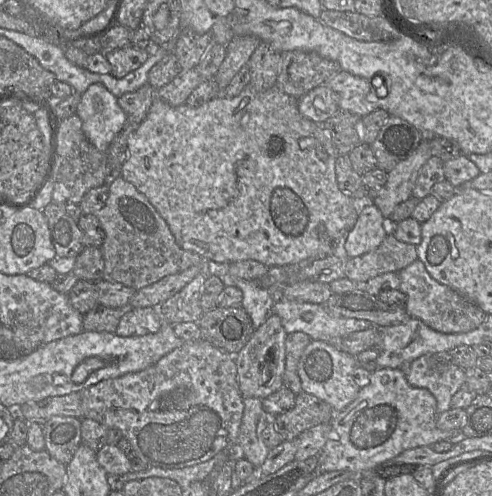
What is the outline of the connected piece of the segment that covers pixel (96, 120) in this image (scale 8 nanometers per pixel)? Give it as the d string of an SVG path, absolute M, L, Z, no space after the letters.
M101 84L90 85L82 94L76 114L82 121L82 130L86 138L102 153L106 153L109 145L126 122L126 114L119 106L118 98Z

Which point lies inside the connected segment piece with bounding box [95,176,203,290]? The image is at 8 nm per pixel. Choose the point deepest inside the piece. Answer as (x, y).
(139, 249)

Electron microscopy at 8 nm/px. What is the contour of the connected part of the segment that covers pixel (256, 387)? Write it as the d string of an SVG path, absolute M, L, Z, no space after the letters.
M271 314L268 319L253 333L249 342L235 355L238 374L238 385L243 398L268 397L284 385L285 340L287 333L281 319Z

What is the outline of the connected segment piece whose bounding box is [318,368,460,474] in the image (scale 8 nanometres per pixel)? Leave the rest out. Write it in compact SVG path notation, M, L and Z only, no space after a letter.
M376 368L370 372L369 383L359 389L357 398L342 411L333 411L330 438L318 455L320 471L372 473L405 450L431 447L460 432L438 429L436 418L436 399L431 392L411 386L400 369Z

